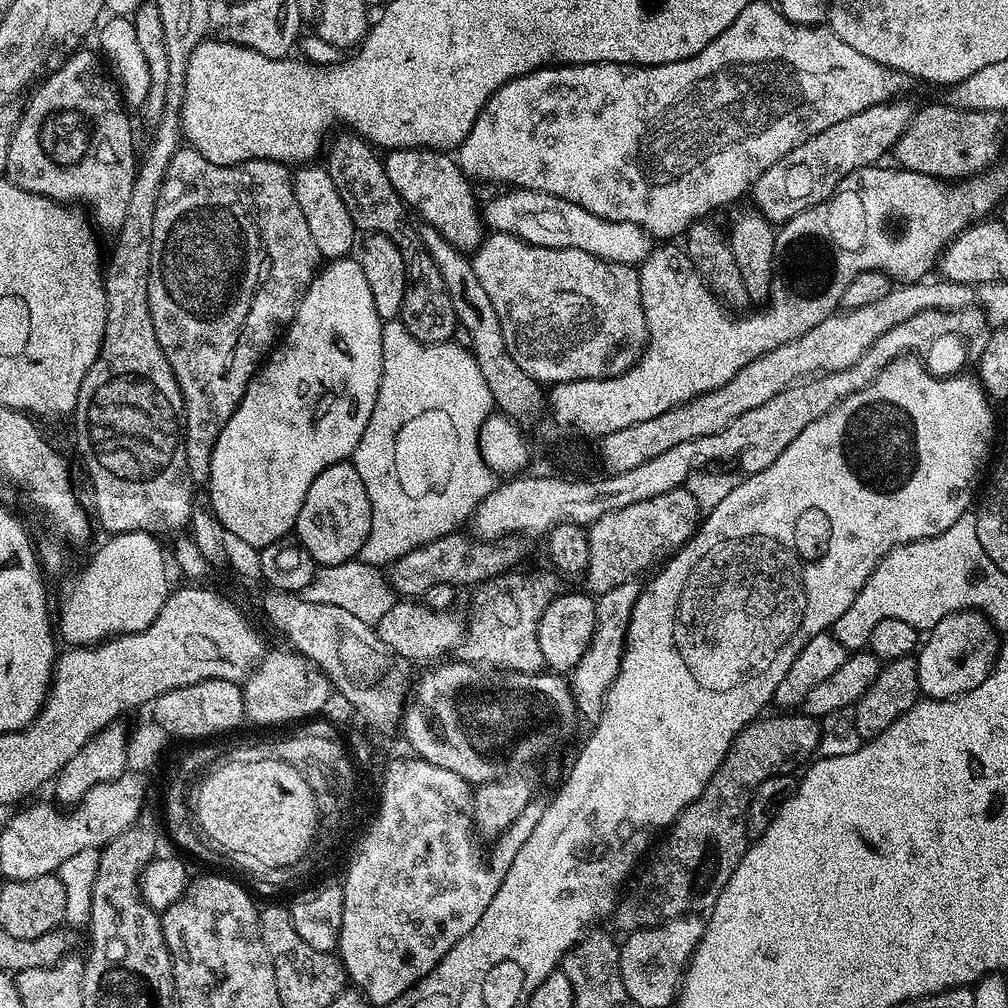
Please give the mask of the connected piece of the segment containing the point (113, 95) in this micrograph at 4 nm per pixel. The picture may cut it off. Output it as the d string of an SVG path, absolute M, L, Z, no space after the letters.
M73 51L57 72L49 71L35 89L37 92L29 98L28 105L23 105L20 120L10 138L6 176L22 190L30 190L69 206L83 206L99 231L101 228L104 232L116 234L126 219L130 190L134 190L138 148L136 152L132 145L132 124L128 121L130 112L121 99L117 85L110 79L101 57L96 52L97 57L92 52L84 51Z

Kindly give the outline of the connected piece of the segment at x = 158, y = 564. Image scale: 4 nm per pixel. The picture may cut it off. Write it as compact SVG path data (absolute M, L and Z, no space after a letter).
M118 532L107 537L108 541L97 550L92 556L92 561L65 586L60 592L60 620L58 616L58 632L62 637L64 635L65 645L68 646L91 646L101 640L107 640L113 636L125 636L131 632L141 632L158 618L162 606L168 601L170 585L168 585L168 564L164 561L164 552L160 549L160 544L155 535L150 532Z

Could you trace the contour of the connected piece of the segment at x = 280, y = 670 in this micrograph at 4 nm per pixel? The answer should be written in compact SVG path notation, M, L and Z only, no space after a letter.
M269 651L242 681L244 715L256 724L288 724L315 717L328 704L328 677L295 651Z

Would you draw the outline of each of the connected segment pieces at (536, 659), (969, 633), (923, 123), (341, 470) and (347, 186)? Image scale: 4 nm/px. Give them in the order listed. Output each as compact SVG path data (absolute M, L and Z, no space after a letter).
M540 572L537 576L512 576L516 574L505 574L495 580L489 580L477 587L475 589L476 592L472 596L473 604L472 604L472 613L467 613L466 620L466 632L467 636L466 639L463 641L462 644L462 653L464 652L463 659L468 662L484 662L484 659L487 656L501 656L504 659L503 667L510 672L534 672L539 673L541 669L545 667L544 659L542 658L542 650L538 646L538 622L542 618L542 614L546 610L546 606L551 602L551 600L561 595L562 587L560 588L560 583L562 583L561 577L556 574L551 574L552 576L547 576L546 573Z
M965 610L942 618L918 648L916 665L920 692L930 700L948 700L951 696L961 696L974 690L992 671L999 650L997 629L984 617L984 613Z
M947 102L928 104L913 115L906 130L893 145L890 156L908 172L936 176L945 182L975 176L1000 159L1004 120L1005 117L998 112L954 108Z
M350 462L335 464L318 478L306 490L306 502L302 502L302 510L296 519L295 539L304 547L317 565L347 564L357 559L370 534L372 525L372 507L366 494L366 486L362 486L362 478L358 478L358 470Z
M351 130L337 131L331 140L326 148L326 167L330 178L334 178L338 195L342 197L342 202L346 202L346 210L350 210L354 226L364 234L395 233L395 228L404 220L406 208L394 186L390 186L390 178L386 178L383 159L379 155L375 156L377 153L373 145Z

